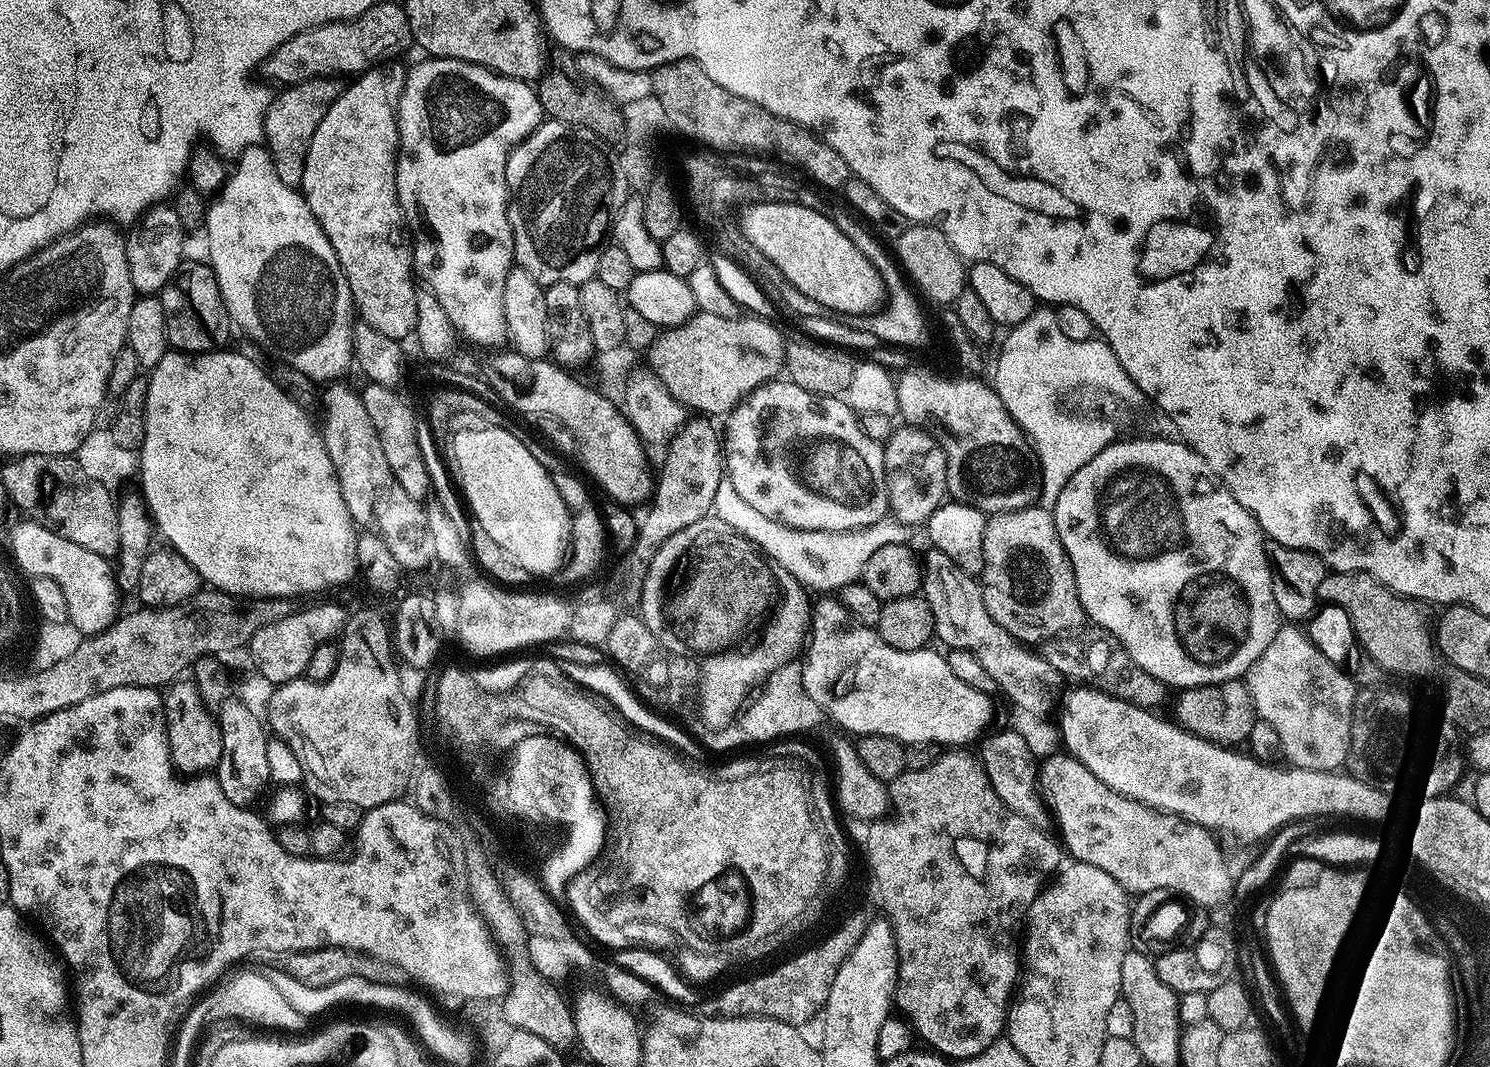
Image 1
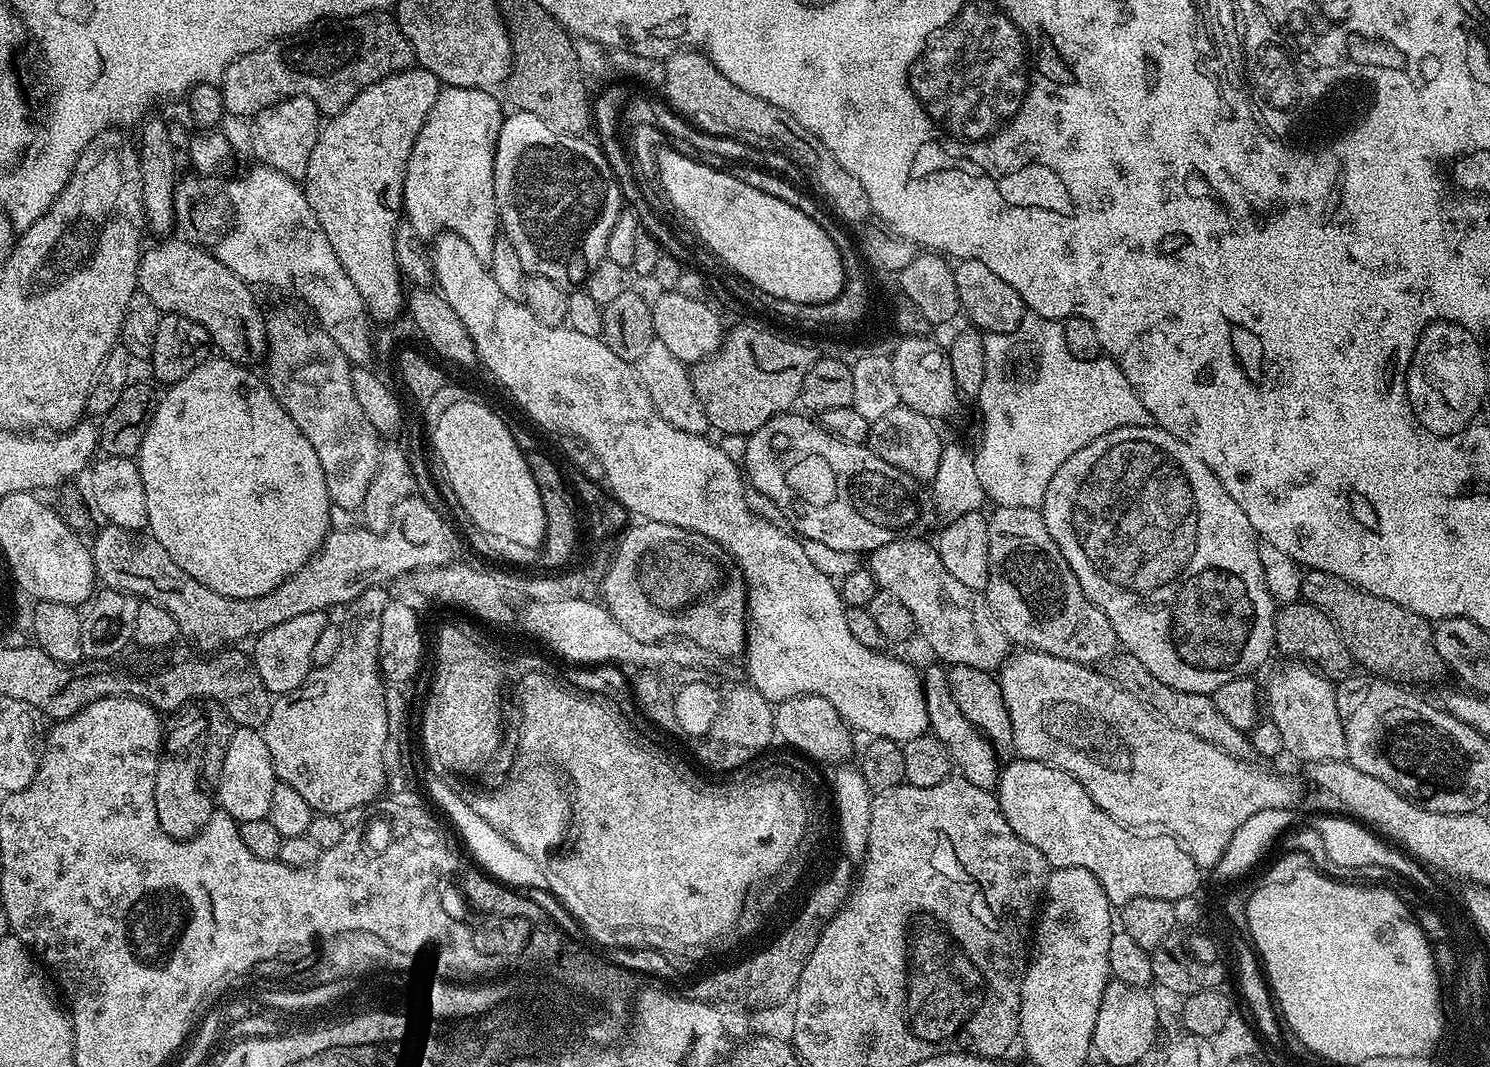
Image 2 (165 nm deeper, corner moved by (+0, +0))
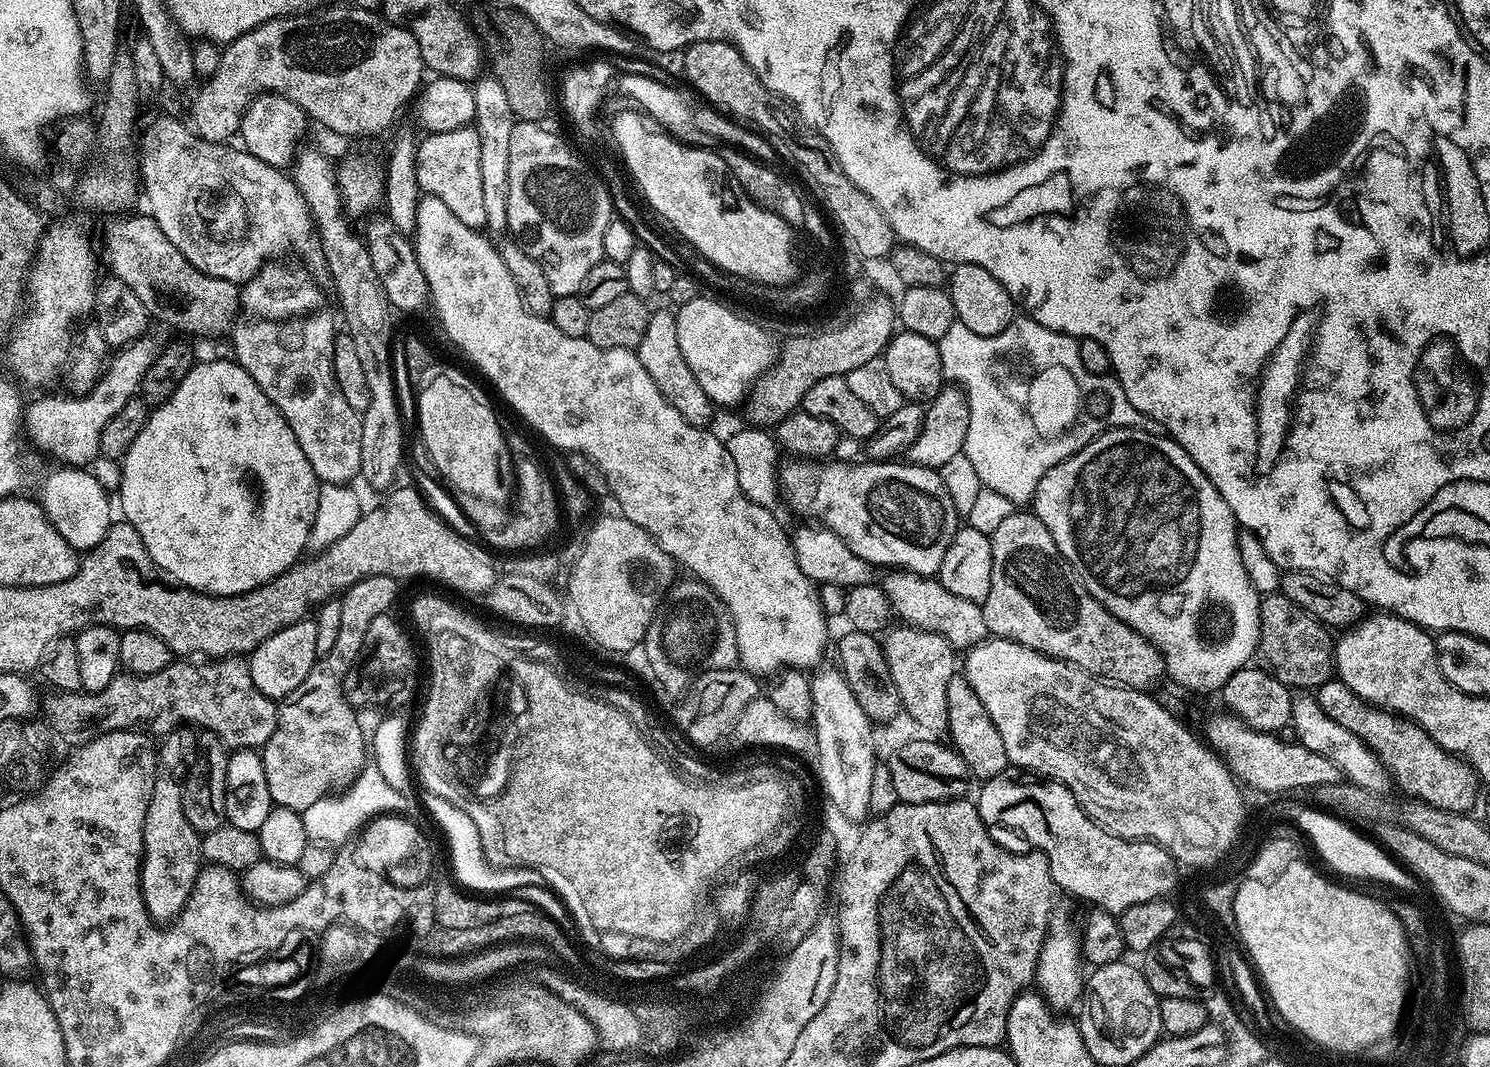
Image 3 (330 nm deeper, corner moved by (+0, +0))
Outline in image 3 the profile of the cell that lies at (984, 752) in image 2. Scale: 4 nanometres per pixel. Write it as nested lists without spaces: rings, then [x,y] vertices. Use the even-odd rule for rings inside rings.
[[[911,626],[889,627],[882,636],[882,651],[890,666],[894,686],[900,691],[903,715],[909,716],[924,734],[940,734],[948,727],[946,686],[958,675],[958,652],[946,638]]]

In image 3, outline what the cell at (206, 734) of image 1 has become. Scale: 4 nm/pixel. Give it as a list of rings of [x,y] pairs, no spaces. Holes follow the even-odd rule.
[[[181,726],[163,737],[164,745],[159,745],[156,761],[156,781],[150,794],[150,806],[144,819],[144,858],[140,866],[140,893],[148,915],[157,925],[164,926],[175,921],[188,907],[188,900],[196,886],[196,877],[202,867],[201,833],[190,824],[183,814],[184,778],[192,760],[196,756],[197,733],[191,727]]]

